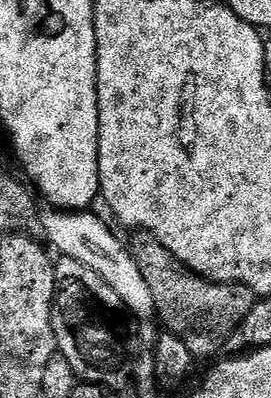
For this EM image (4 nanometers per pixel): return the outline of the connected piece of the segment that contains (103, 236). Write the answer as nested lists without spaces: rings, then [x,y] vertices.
[[[45,210],[42,215],[43,232],[48,233],[49,239],[61,251],[59,254],[63,258],[82,261],[82,265],[94,269],[94,273],[98,273],[102,277],[102,281],[106,281],[106,285],[110,285],[110,289],[114,289],[114,293],[118,293],[118,297],[122,297],[122,301],[132,310],[132,316],[137,321],[144,324],[150,322],[152,318],[155,320],[158,312],[154,293],[150,291],[150,285],[146,285],[146,277],[142,277],[142,269],[138,269],[135,254],[129,247],[127,249],[115,233],[93,213],[92,211]]]

